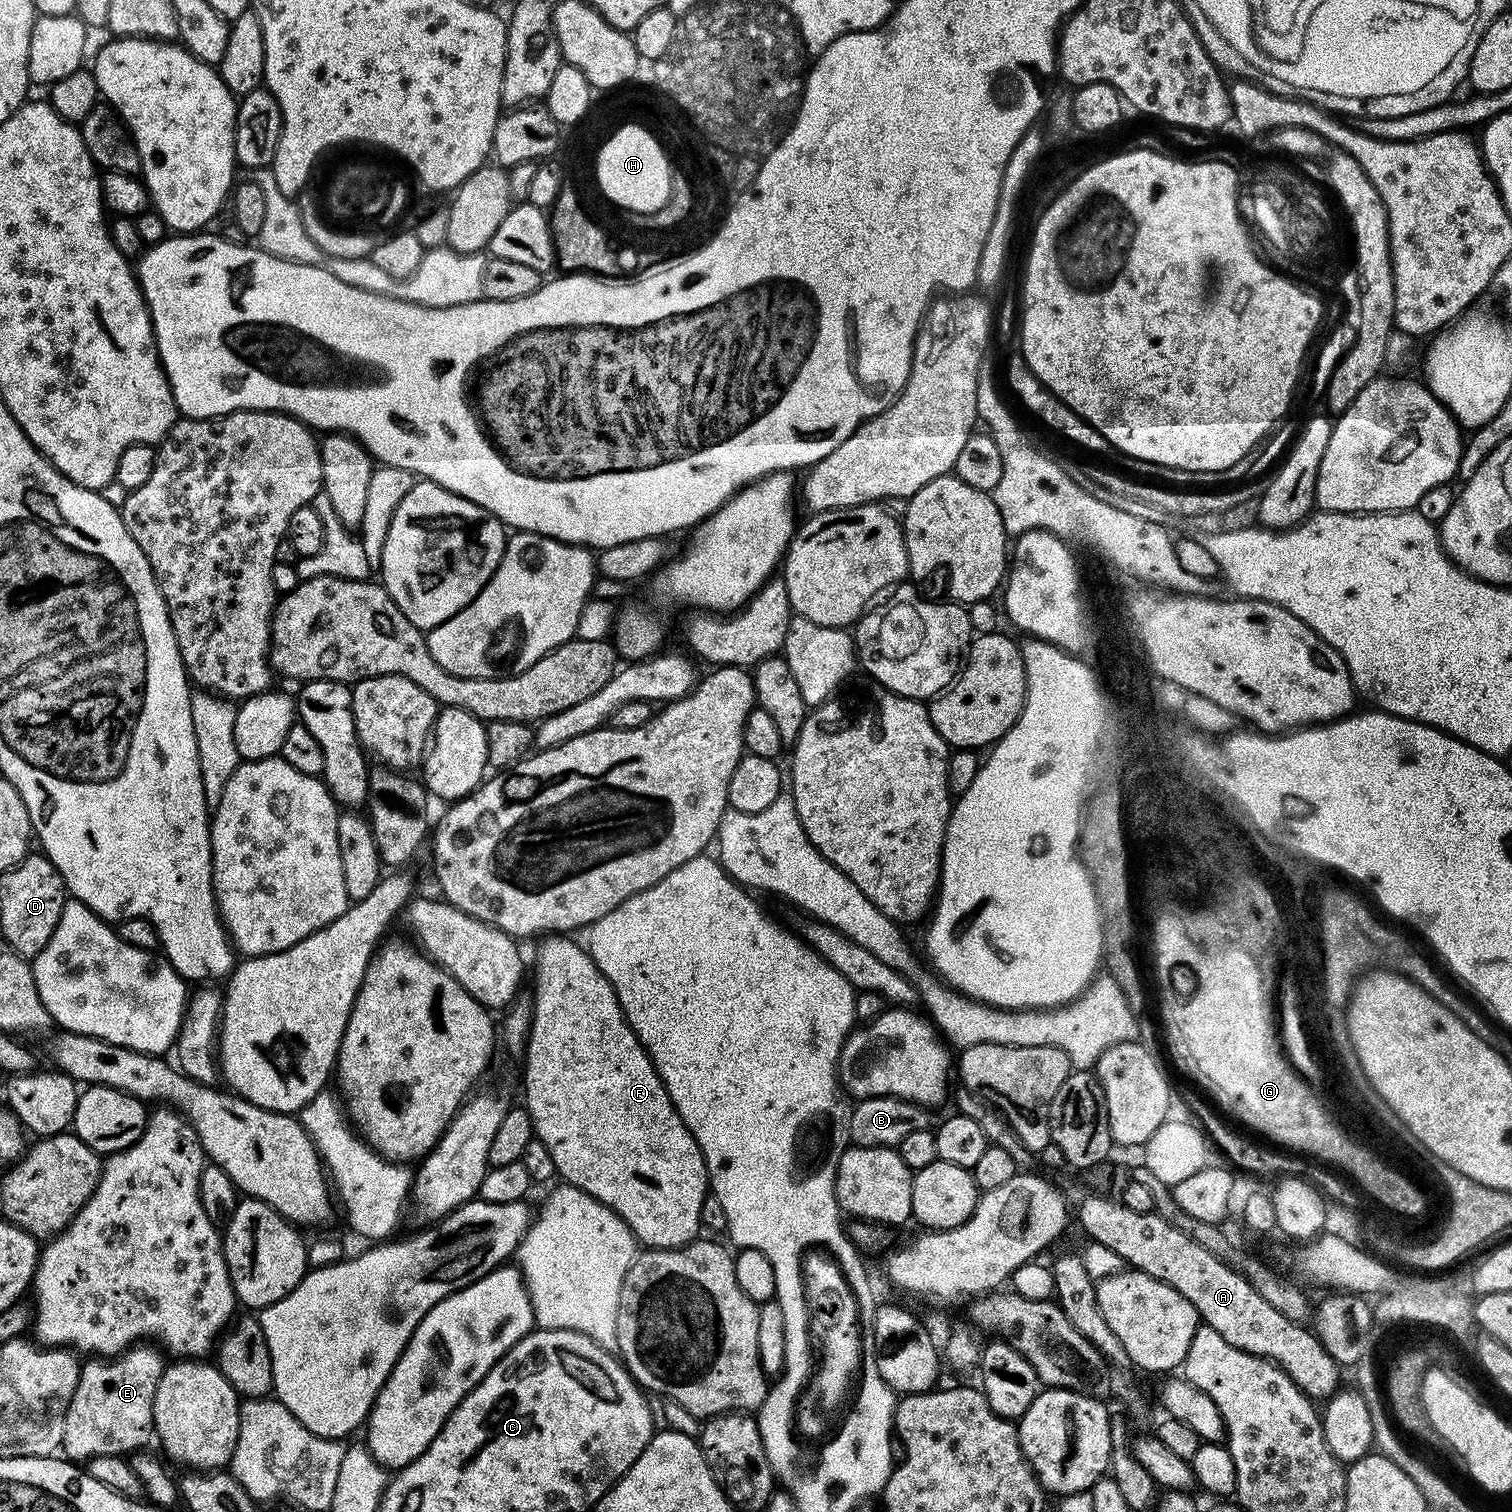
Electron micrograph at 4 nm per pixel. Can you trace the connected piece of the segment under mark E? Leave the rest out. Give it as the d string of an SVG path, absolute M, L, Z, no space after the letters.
M137 1342L119 1356L85 1359L80 1366L74 1398L70 1398L70 1406L66 1410L62 1430L63 1455L72 1462L87 1462L102 1456L127 1457L147 1449L148 1443L154 1440L154 1390L158 1390L165 1367L165 1353L152 1342Z

